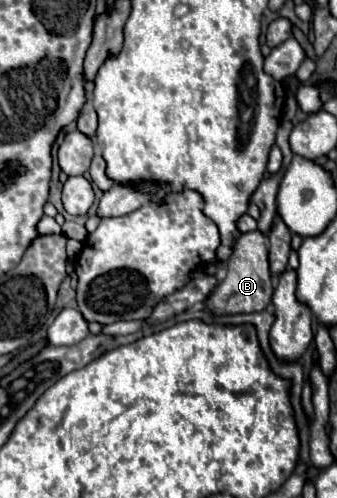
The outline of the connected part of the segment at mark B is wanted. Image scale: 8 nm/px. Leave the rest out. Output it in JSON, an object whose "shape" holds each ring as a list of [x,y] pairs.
{"shape":[[[258,230],[242,234],[236,242],[232,258],[226,262],[226,278],[220,282],[214,292],[206,300],[206,310],[212,316],[226,316],[226,314],[246,314],[246,312],[262,312],[272,300],[272,276],[268,268],[268,246],[266,236]]]}

